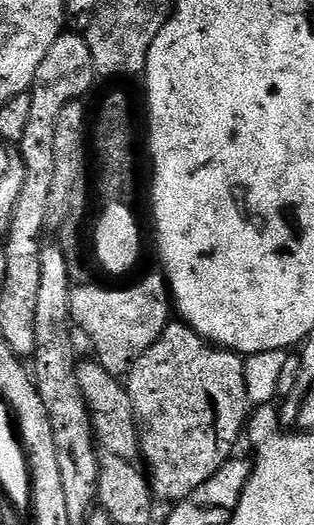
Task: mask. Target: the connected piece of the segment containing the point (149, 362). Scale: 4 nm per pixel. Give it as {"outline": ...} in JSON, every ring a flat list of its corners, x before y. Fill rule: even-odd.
{"outline":[[181,321,167,323,160,338,138,358,128,376,128,390,138,420,140,455,143,460,146,458,144,467,155,500,167,499,170,505,180,502,200,489,235,454,234,446,248,427,246,410,252,407,246,396,245,368,238,352,207,343]]}

